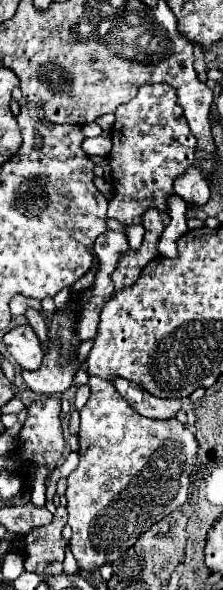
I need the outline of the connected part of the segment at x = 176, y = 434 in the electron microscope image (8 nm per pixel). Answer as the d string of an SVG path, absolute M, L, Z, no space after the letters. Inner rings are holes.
M92 376L90 382L90 398L86 406L80 410L80 464L68 476L68 526L72 528L70 550L80 566L88 574L96 572L104 564L116 562L142 532L152 528L164 516L174 512L186 502L190 472L194 470L198 442L194 434L184 428L178 420L172 422L156 422L140 416L112 386L112 382L104 378ZM128 514L146 514L146 518L126 518Z

